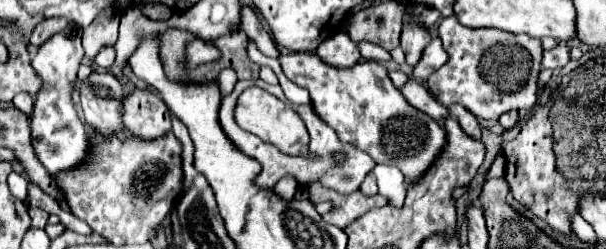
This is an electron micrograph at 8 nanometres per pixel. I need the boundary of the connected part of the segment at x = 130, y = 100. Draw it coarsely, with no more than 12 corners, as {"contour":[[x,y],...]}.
{"contour":[[133,88],[121,100],[121,120],[137,138],[171,130],[159,94]]}

